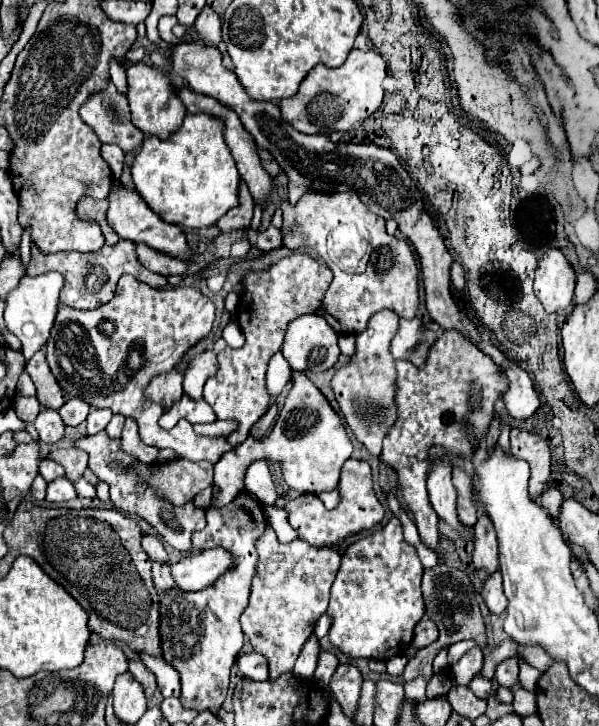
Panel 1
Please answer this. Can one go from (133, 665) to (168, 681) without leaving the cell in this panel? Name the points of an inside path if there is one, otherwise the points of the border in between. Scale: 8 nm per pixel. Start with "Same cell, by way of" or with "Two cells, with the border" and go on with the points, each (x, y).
Two cells, with the border (140, 660), (156, 675), (158, 691)

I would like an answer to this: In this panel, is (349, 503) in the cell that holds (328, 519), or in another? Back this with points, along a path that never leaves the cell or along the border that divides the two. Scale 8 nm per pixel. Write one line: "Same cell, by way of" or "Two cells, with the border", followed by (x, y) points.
Same cell, by way of (340, 512)

